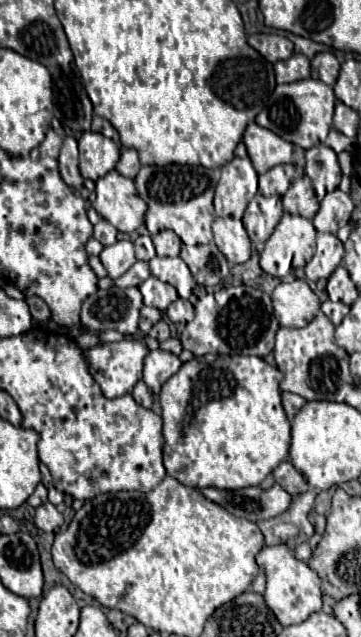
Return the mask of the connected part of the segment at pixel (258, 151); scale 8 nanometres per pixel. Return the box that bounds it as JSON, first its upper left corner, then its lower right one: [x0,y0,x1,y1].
[244,123,306,175]

